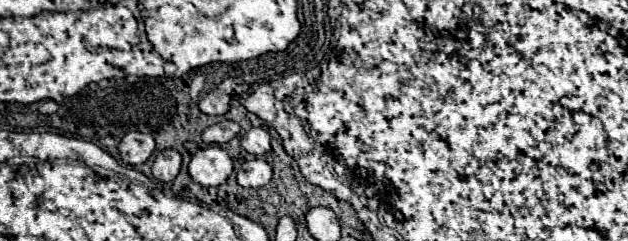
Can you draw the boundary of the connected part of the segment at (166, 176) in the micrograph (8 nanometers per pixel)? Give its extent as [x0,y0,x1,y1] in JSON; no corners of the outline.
[153,149,181,183]

